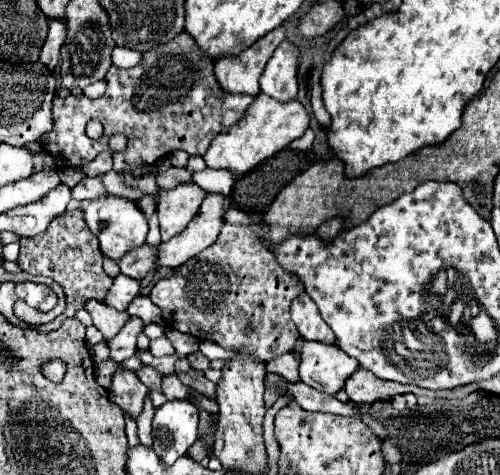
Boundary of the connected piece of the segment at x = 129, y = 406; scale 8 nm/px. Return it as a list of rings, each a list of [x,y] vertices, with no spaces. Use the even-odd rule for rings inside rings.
[[[126,370],[118,372],[116,378],[112,380],[112,386],[108,388],[110,402],[120,406],[120,410],[134,420],[140,416],[144,408],[146,394],[148,394],[148,388],[136,378],[134,372],[126,372]]]

